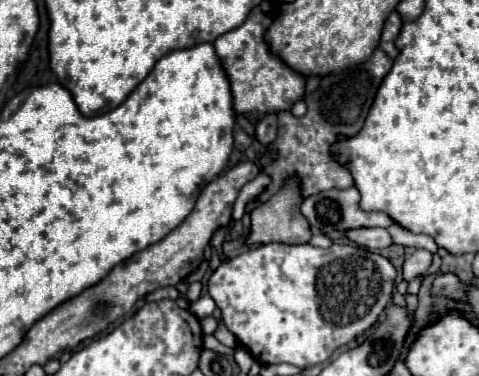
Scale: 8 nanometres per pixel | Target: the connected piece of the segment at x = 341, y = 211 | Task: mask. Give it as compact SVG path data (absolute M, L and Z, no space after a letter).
M355 186L347 188L347 190L339 190L339 188L333 188L333 190L325 190L321 194L315 194L315 196L309 196L305 198L305 202L301 204L301 214L309 220L309 224L317 230L321 230L323 234L331 236L333 234L343 234L347 230L353 230L353 228L371 228L371 226L391 226L393 224L393 218L389 218L385 212L365 212L361 210L359 206L359 190Z

